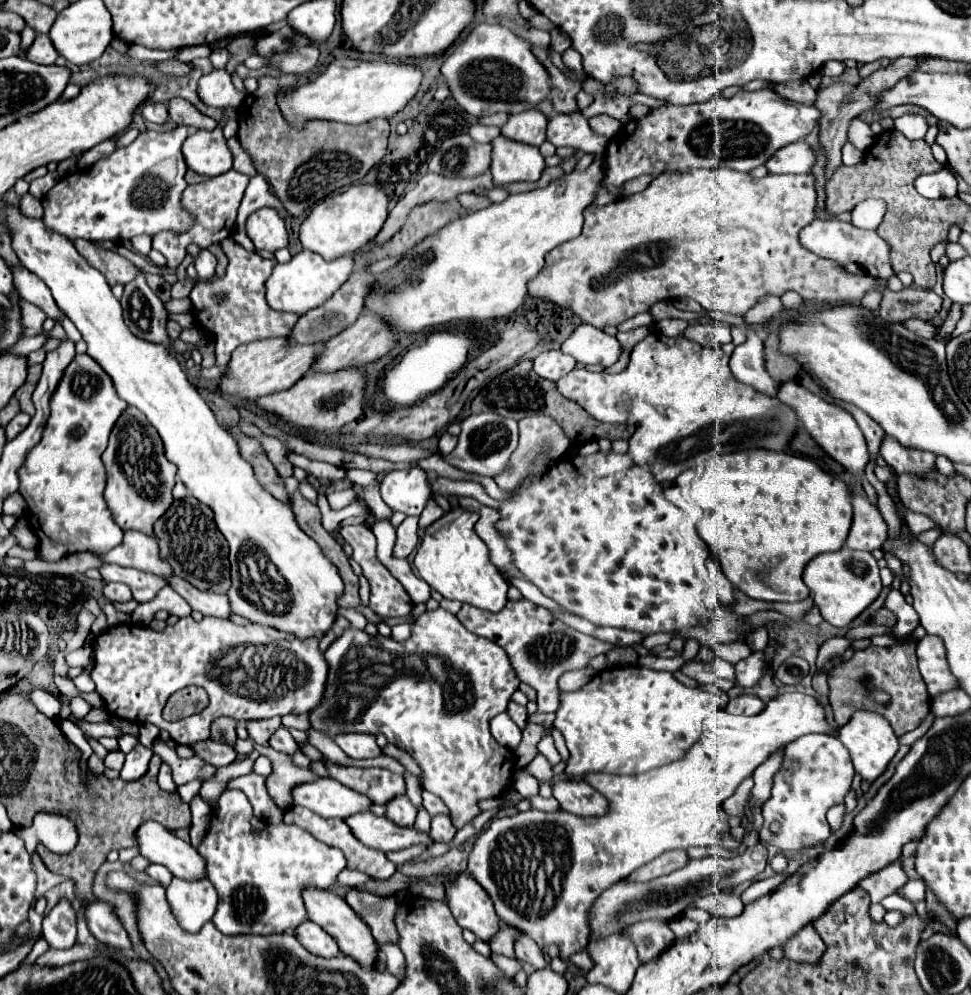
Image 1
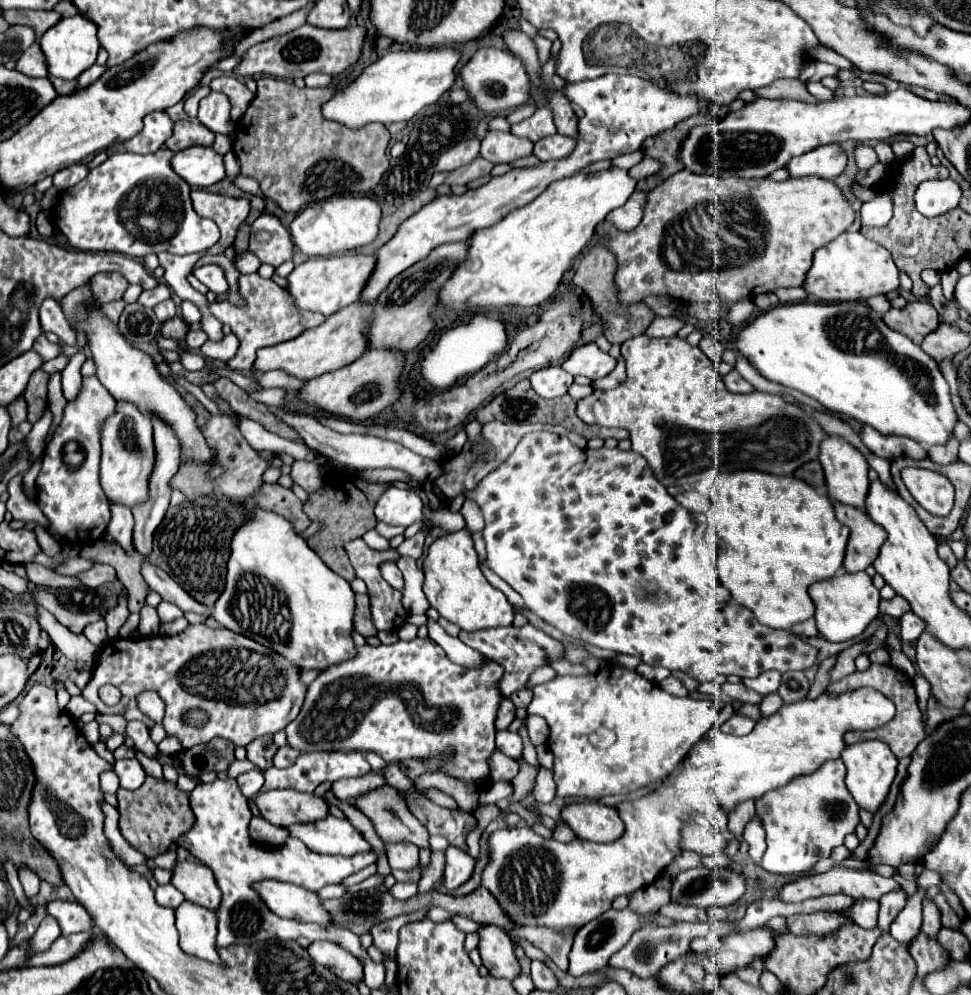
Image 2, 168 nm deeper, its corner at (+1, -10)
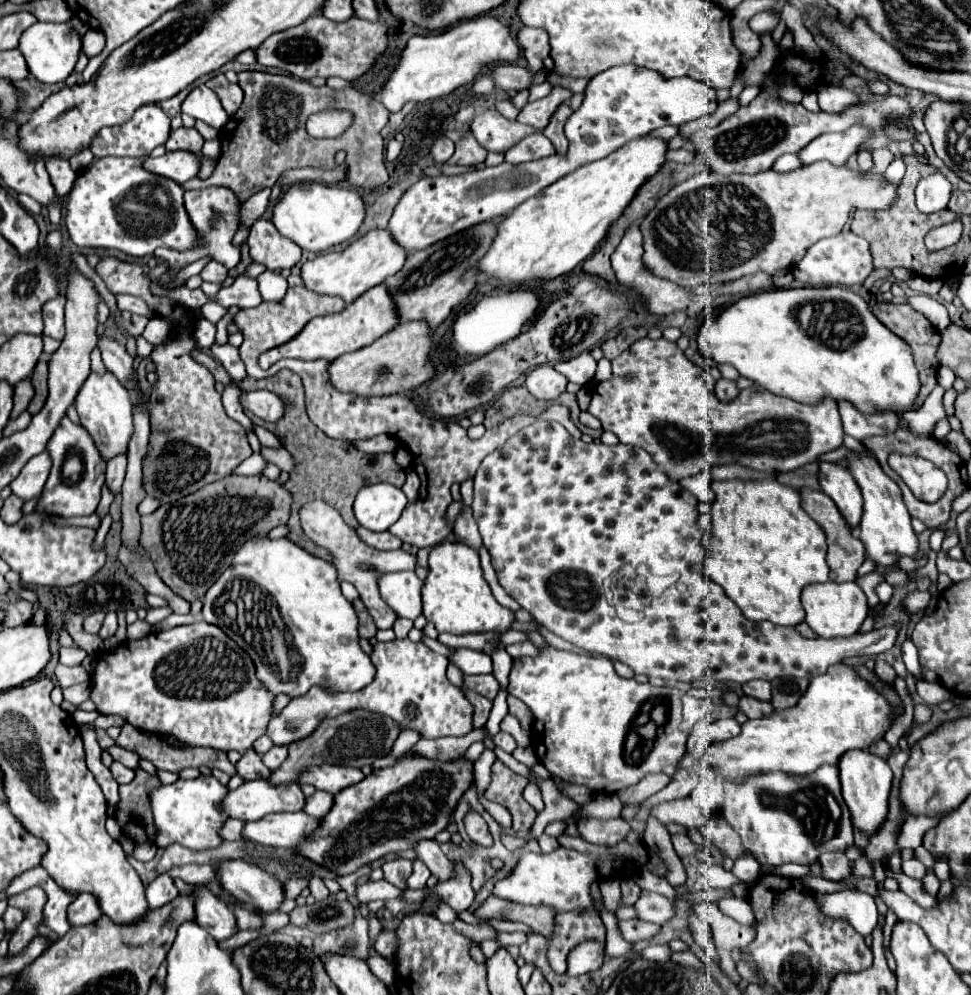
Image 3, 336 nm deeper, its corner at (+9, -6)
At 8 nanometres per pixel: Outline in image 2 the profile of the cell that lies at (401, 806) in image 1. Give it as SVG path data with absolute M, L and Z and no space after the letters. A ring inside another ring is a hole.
M386 842L386 856L392 870L410 870L418 864L418 846L412 842Z

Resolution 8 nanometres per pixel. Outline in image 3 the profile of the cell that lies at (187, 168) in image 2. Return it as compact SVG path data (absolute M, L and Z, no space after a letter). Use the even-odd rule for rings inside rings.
M166 152L160 158L152 158L152 156L144 158L142 168L146 172L152 172L152 174L158 174L182 184L198 174L200 160L198 156L190 152Z

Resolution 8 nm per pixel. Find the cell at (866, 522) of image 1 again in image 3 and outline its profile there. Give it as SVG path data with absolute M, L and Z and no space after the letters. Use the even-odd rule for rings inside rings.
M802 488L798 490L800 498L802 498L802 508L806 510L806 514L816 520L820 524L820 528L826 534L826 542L828 542L828 566L832 570L832 580L842 584L842 582L854 582L856 580L856 570L860 568L860 564L866 558L864 546L862 542L854 536L854 532L848 528L848 524L844 522L842 514L838 512L836 504L824 494L824 492L816 492L810 488Z

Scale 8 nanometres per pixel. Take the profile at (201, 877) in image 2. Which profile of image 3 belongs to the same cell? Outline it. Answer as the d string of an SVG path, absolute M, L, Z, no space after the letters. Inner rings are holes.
M198 888L196 896L196 922L216 940L228 940L238 932L236 916L230 906L216 898L210 890Z

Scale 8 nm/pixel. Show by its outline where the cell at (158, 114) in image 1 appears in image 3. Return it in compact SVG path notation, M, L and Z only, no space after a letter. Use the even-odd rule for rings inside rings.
M146 104L142 108L138 108L134 112L134 116L124 122L122 126L110 126L110 128L102 128L90 142L90 152L94 154L94 158L102 158L102 156L130 156L130 158L146 158L150 156L150 152L164 144L168 140L170 134L170 118L162 112L162 108L158 104Z

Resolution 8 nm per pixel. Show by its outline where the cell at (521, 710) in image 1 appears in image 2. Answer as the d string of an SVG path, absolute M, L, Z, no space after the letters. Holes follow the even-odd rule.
M510 698L502 700L502 706L498 710L498 718L496 718L496 730L506 730L516 718L516 706Z

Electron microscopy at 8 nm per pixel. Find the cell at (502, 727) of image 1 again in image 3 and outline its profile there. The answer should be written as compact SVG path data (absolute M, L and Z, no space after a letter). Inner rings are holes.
M506 732L496 734L492 740L494 740L494 744L496 744L496 746L500 746L502 750L506 750L508 754L512 754L512 752L516 750L516 746L518 746L518 744L516 744L516 740L514 740L510 734L506 734Z

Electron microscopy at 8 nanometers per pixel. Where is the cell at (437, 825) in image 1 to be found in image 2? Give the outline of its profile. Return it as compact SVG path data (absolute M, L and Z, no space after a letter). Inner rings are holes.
M448 846L444 850L444 854L446 854L446 870L444 870L446 886L450 890L454 890L456 886L464 884L470 878L476 860L472 856L468 856L464 850L456 848L456 846Z

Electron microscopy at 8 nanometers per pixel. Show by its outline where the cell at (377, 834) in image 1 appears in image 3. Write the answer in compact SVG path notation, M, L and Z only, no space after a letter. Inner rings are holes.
M304 812L294 814L268 814L256 822L246 822L242 828L242 838L276 848L294 848L304 836L318 826L318 818L312 818Z

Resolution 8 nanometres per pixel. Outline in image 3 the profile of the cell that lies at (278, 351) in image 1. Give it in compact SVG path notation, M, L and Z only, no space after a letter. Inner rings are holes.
M378 284L372 290L368 290L366 294L362 294L360 298L356 298L352 304L348 304L342 312L316 316L314 320L310 320L296 338L292 338L290 342L262 354L260 366L264 370L268 370L272 364L276 364L278 360L284 360L284 358L300 358L300 360L326 358L326 360L336 360L338 356L342 356L346 352L354 352L358 348L364 348L364 346L372 344L382 334L396 328L398 322L400 322L400 316L398 316L396 304L394 304L394 300L392 300L392 296L388 292L388 286ZM384 318L386 318L386 328L384 328Z

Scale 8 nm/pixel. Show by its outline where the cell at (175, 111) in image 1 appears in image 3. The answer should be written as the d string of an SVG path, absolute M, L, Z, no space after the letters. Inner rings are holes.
M178 128L170 132L168 142L164 144L166 150L188 150L192 154L198 154L202 150L204 138L198 134L196 128Z

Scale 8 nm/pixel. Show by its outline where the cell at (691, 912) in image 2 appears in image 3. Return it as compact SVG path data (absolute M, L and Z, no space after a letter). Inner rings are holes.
M642 890L634 908L636 908L636 918L640 918L644 922L652 922L652 924L662 924L662 922L670 920L670 914L674 914L672 900L660 896L660 894L654 894L654 892L646 892L646 890Z

